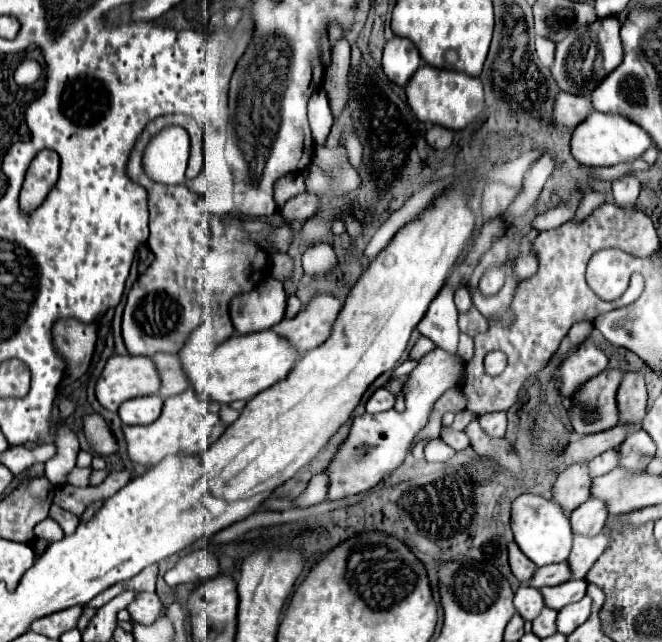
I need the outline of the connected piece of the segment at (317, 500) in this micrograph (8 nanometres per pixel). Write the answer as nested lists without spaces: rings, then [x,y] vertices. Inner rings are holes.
[[[317,474],[309,480],[307,488],[301,492],[301,496],[297,496],[293,500],[295,508],[309,508],[315,504],[321,504],[327,496],[327,476],[325,474]]]

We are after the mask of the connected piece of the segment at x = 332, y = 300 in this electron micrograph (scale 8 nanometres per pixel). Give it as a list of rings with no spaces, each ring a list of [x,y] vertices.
[[[317,294],[295,318],[283,318],[275,332],[281,332],[295,348],[299,348],[301,356],[317,346],[321,346],[333,330],[333,324],[343,308],[343,300],[333,294]]]

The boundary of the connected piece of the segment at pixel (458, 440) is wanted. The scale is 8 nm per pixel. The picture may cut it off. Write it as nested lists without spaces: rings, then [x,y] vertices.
[[[447,428],[441,430],[441,440],[455,450],[465,450],[471,444],[469,436],[465,432],[453,432],[453,430],[447,430]]]

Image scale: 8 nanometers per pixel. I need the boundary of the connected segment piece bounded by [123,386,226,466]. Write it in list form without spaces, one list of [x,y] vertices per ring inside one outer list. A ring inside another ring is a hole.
[[[192,386],[187,388],[187,392],[164,398],[163,412],[157,422],[147,426],[123,426],[129,458],[145,466],[155,466],[169,454],[205,452],[211,444],[211,432],[216,432],[217,440],[226,429],[219,414],[213,414],[209,410],[211,403],[209,399],[198,397]]]

